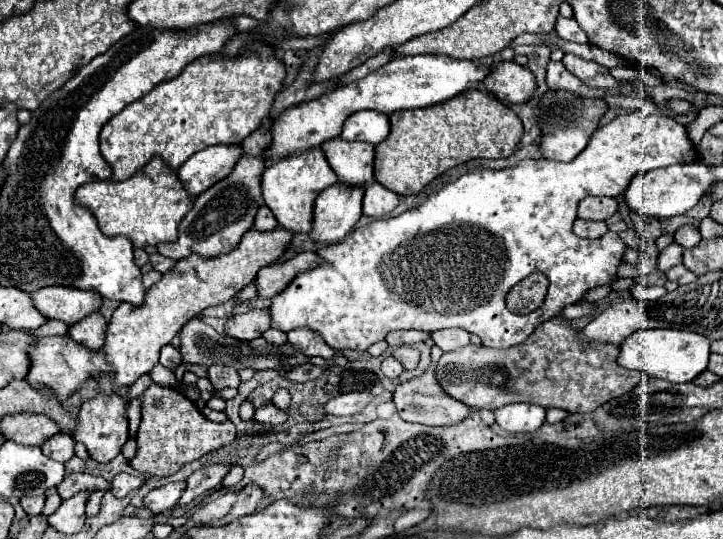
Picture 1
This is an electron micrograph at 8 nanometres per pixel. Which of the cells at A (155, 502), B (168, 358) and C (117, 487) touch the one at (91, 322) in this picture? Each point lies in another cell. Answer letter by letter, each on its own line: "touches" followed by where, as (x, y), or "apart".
A: apart
B: apart
C: apart

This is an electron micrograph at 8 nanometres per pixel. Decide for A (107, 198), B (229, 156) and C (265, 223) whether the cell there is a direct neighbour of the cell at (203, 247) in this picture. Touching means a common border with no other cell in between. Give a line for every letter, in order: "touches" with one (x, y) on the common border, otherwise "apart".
A: touches (178, 225)
B: touches (219, 179)
C: touches (255, 215)

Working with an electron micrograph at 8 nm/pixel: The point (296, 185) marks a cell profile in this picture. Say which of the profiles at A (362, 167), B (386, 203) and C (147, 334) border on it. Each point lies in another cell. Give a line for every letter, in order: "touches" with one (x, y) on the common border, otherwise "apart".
A: touches (329, 163)
B: apart
C: touches (286, 229)

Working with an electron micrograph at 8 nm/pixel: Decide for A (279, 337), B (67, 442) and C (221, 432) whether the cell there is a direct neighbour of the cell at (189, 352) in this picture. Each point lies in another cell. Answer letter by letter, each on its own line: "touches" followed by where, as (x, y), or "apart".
A: touches (273, 343)
B: apart
C: apart

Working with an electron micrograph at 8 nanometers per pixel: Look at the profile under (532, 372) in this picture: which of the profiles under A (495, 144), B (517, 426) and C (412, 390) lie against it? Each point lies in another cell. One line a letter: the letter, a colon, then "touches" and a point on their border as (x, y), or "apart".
A: apart
B: touches (522, 401)
C: touches (443, 387)

